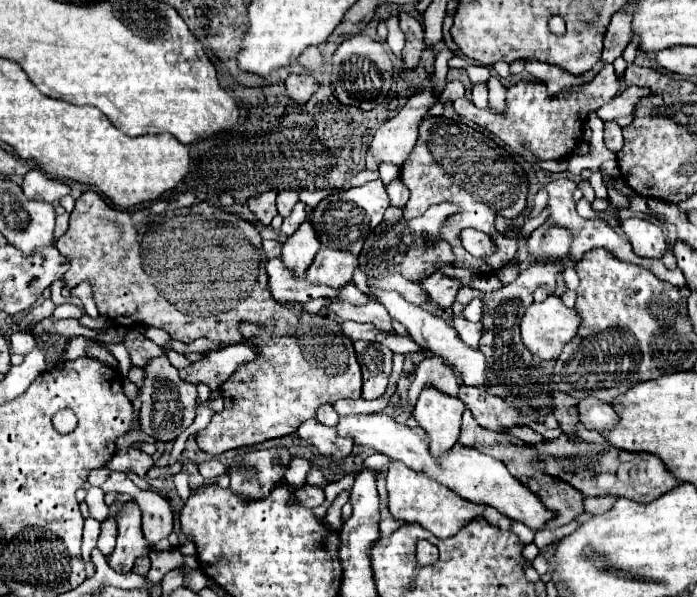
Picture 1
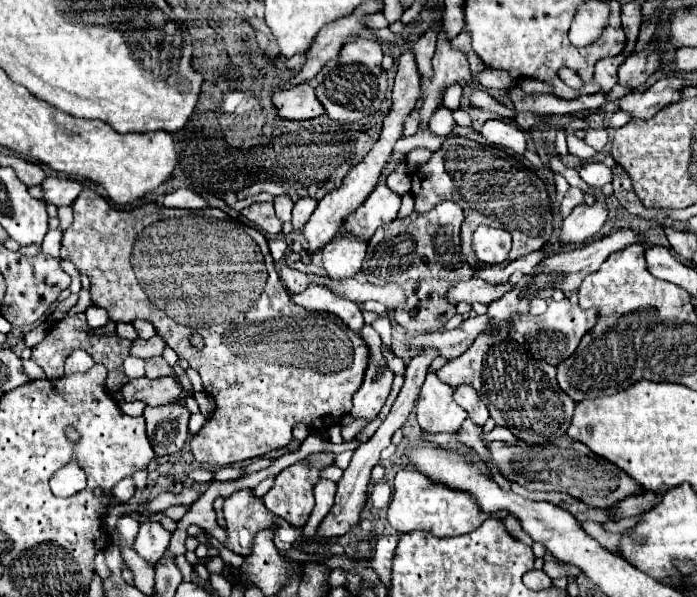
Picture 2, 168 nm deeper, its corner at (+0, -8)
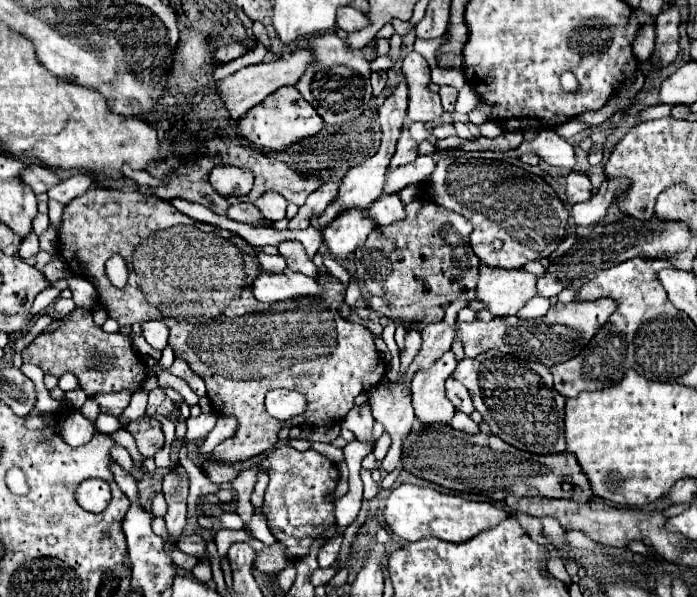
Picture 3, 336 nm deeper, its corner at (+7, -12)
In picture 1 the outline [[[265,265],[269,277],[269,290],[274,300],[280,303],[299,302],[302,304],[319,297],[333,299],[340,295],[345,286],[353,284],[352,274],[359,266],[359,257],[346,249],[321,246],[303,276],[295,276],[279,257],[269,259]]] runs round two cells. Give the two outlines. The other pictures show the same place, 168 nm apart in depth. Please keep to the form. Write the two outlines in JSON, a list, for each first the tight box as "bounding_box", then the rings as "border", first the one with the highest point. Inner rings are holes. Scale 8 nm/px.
[{"bounding_box":[305,246,359,289],"border":[[[321,246],[305,277],[311,283],[338,289],[352,281],[352,274],[358,266],[359,257],[349,250]]]},{"bounding_box":[266,258,353,304],"border":[[[271,258],[266,270],[269,277],[269,290],[274,300],[280,303],[299,302],[299,304],[316,300],[319,297],[333,299],[340,295],[341,290],[353,284],[352,281],[338,289],[307,281],[305,275],[295,276],[281,258]]]}]

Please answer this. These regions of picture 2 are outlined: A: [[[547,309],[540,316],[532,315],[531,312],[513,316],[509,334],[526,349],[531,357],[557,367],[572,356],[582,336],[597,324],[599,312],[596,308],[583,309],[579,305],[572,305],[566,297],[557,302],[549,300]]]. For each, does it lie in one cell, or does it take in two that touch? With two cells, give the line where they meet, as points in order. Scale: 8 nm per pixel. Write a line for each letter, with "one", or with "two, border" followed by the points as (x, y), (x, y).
A: one

